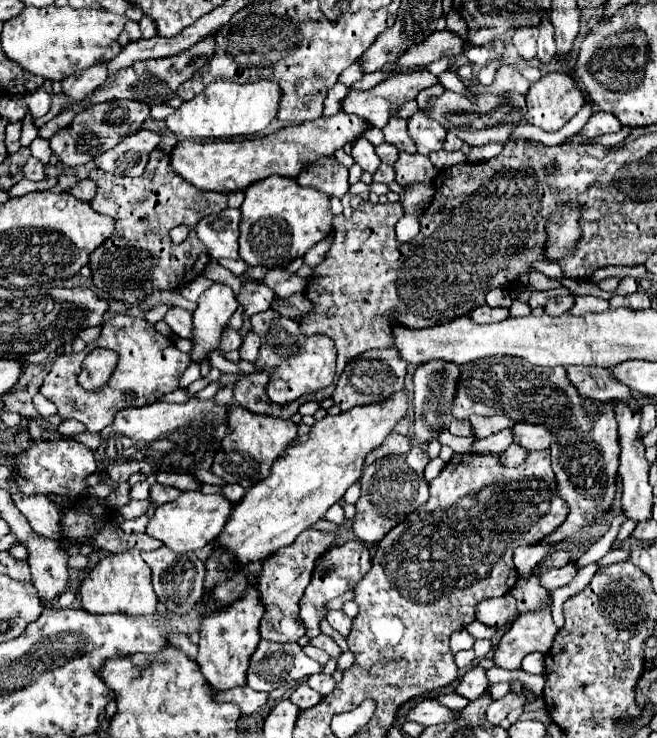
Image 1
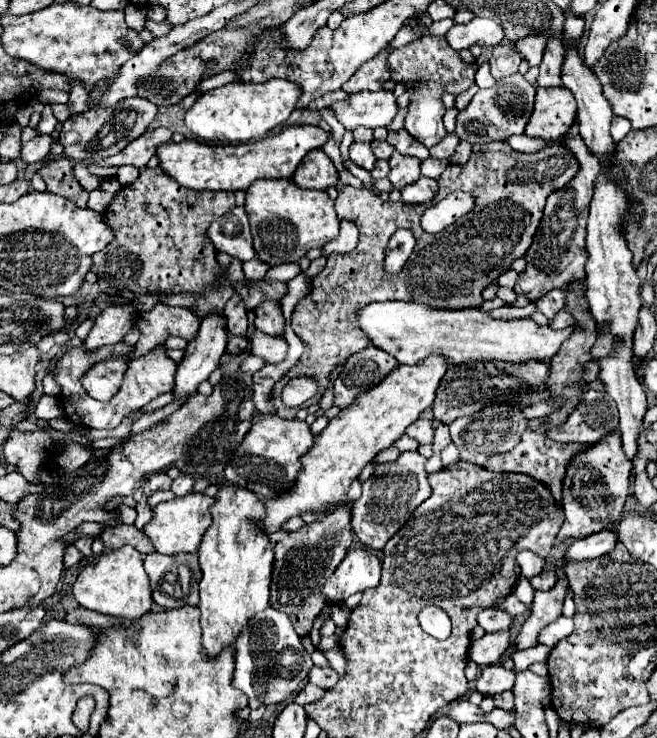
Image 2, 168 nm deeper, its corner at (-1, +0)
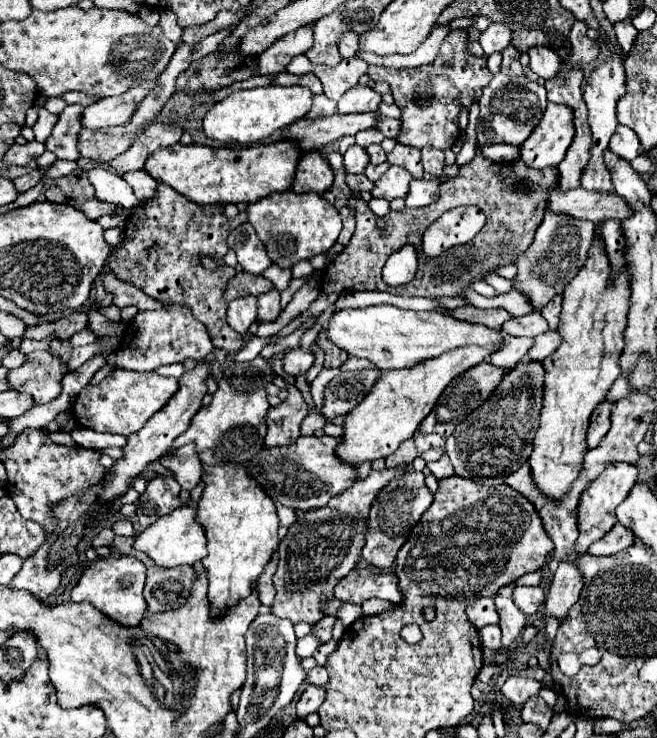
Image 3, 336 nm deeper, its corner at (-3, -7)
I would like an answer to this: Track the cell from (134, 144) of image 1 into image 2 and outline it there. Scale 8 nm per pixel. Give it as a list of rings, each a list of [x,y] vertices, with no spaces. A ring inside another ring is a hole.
[[[168,128],[148,130],[138,140],[134,140],[134,144],[128,144],[116,156],[110,156],[110,160],[106,160],[106,164],[108,166],[132,164],[136,168],[144,168],[148,164],[148,160],[156,154],[156,148],[164,142],[170,142],[170,140],[172,140],[172,132]]]

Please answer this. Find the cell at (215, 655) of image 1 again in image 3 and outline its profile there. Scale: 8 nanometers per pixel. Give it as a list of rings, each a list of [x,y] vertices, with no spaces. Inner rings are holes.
[[[246,465],[240,467],[204,467],[204,495],[198,501],[196,521],[204,525],[208,539],[208,555],[202,559],[202,567],[208,575],[208,601],[212,619],[222,617],[228,609],[232,609],[240,599],[254,593],[254,583],[258,583],[266,565],[272,561],[274,547],[278,547],[278,515],[272,499],[252,483],[246,475]]]

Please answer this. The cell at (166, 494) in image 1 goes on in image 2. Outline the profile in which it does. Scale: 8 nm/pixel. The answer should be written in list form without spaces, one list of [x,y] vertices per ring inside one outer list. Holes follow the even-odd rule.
[[[180,474],[174,482],[172,482],[172,492],[176,496],[186,496],[192,492],[192,484],[194,484],[194,478],[190,474]]]

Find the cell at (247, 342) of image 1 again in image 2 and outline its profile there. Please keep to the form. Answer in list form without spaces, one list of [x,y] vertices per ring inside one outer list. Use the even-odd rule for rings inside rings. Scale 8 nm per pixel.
[[[254,332],[250,338],[250,354],[264,358],[270,364],[278,364],[286,358],[288,344],[284,338],[276,336],[266,336],[264,332]]]

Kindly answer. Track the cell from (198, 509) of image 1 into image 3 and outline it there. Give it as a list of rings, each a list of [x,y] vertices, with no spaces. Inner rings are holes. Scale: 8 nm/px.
[[[178,507],[170,515],[160,517],[160,521],[156,521],[152,527],[136,535],[134,547],[138,551],[144,551],[160,567],[196,565],[206,555],[206,533],[204,533],[204,527],[200,527],[200,523],[196,521],[194,507]]]

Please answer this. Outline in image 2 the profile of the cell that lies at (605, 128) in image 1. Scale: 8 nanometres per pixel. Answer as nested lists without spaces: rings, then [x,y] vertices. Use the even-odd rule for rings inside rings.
[[[614,116],[614,118],[612,118],[612,138],[618,142],[618,140],[622,140],[628,132],[630,132],[630,120],[620,118],[620,116]]]

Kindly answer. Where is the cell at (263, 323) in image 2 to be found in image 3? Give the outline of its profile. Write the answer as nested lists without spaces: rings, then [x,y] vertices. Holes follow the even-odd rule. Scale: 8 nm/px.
[[[274,289],[268,295],[258,297],[258,321],[260,323],[272,323],[278,319],[282,307],[280,307],[280,291]]]

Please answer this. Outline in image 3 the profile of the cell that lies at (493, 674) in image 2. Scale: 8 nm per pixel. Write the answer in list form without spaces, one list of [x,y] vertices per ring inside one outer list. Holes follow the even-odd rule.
[[[510,675],[506,679],[506,683],[502,685],[500,693],[504,699],[520,705],[524,703],[524,699],[528,699],[528,695],[538,695],[538,691],[542,689],[542,685],[536,679],[526,679],[520,675]]]

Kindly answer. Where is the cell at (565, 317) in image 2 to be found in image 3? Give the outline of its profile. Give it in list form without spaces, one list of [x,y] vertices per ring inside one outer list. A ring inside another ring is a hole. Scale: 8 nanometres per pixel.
[[[548,329],[546,333],[542,333],[542,335],[538,335],[538,337],[534,339],[534,347],[528,351],[528,357],[530,357],[532,361],[542,361],[542,359],[546,359],[548,355],[552,355],[552,353],[558,349],[558,345],[560,345],[560,335],[558,335],[558,331]]]

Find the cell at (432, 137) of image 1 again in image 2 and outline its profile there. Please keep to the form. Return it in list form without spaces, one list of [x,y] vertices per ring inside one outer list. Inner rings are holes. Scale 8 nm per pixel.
[[[424,36],[400,50],[392,50],[388,56],[388,68],[390,68],[390,80],[394,84],[404,84],[412,92],[416,92],[410,98],[408,114],[404,118],[404,128],[408,130],[410,136],[420,140],[426,148],[432,148],[448,134],[442,124],[442,116],[446,114],[446,108],[442,104],[444,92],[468,90],[474,84],[478,64],[462,62],[458,52],[454,52],[444,38]]]

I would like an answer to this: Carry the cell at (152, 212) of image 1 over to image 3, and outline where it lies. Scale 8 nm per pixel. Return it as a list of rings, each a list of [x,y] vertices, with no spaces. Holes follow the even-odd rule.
[[[158,183],[154,197],[142,201],[128,213],[124,239],[108,257],[106,267],[116,275],[116,279],[138,287],[152,299],[164,303],[164,307],[188,307],[192,315],[206,325],[216,349],[236,353],[242,349],[244,339],[226,323],[228,301],[224,297],[228,281],[236,275],[236,271],[222,259],[228,251],[224,237],[228,237],[228,231],[244,221],[246,213],[238,213],[234,219],[228,219],[222,205],[196,205],[172,187]],[[202,257],[212,257],[218,267],[208,271],[202,265]]]

